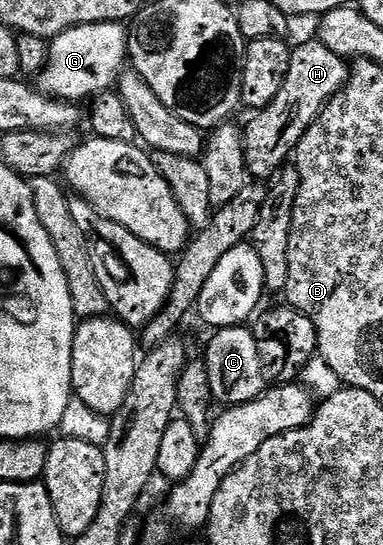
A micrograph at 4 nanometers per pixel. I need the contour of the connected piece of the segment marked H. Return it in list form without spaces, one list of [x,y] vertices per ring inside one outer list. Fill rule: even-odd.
[[[319,39],[305,41],[291,52],[291,63],[287,79],[279,89],[279,95],[266,109],[260,110],[257,117],[248,126],[244,126],[245,166],[253,179],[272,178],[294,156],[297,144],[303,135],[313,126],[317,116],[325,110],[325,102],[349,82],[350,66],[346,58],[331,51]]]

